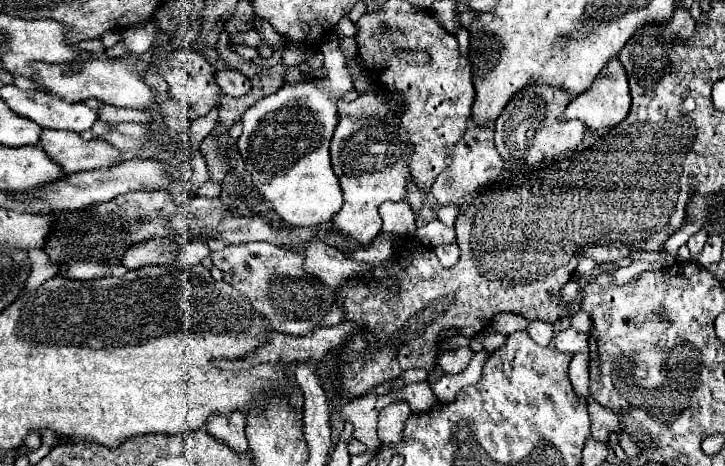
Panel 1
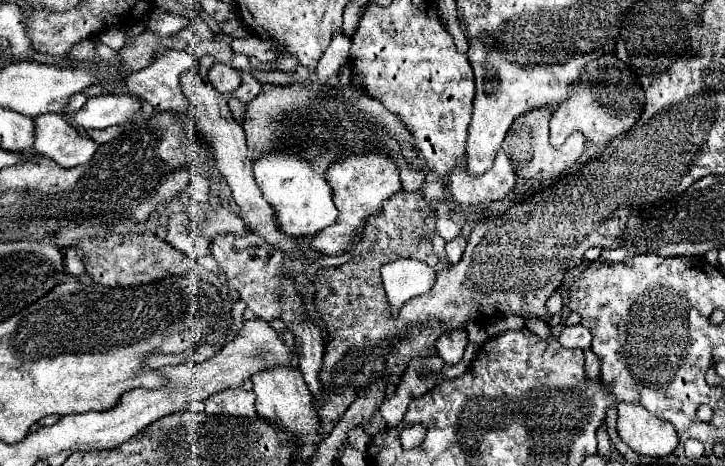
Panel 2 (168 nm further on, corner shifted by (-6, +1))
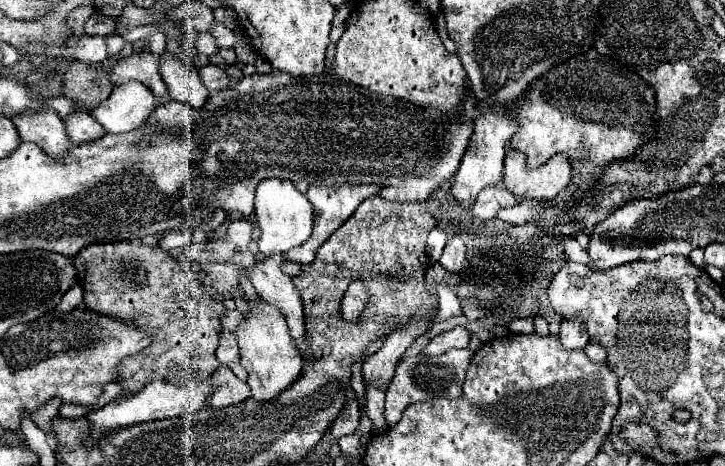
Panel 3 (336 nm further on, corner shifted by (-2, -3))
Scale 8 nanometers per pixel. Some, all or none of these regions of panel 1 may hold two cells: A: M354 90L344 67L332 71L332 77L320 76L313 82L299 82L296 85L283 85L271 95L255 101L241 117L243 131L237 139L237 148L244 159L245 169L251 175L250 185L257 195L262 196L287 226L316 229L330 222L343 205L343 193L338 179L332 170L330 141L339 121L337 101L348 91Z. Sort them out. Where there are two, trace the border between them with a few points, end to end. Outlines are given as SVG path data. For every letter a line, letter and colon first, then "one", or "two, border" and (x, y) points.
A: one

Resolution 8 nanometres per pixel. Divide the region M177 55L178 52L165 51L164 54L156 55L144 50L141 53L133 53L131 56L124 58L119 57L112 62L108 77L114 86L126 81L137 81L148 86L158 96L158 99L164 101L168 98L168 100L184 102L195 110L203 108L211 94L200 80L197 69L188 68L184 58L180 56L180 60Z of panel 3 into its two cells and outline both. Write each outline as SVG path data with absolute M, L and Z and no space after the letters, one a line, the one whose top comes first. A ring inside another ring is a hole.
M148 50L133 53L131 56L119 57L112 62L109 69L109 79L113 85L120 85L126 81L137 81L146 85L158 96L166 100L167 88L159 72L159 55Z
M165 51L159 55L159 72L167 88L166 98L184 102L188 106L203 108L211 95L207 90L196 68L188 68L188 64L178 52Z

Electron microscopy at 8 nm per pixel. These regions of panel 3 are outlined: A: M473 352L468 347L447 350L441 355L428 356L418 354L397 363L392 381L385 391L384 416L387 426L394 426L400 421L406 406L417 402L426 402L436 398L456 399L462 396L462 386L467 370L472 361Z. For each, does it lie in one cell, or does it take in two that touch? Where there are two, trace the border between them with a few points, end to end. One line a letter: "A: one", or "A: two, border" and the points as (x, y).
A: one

